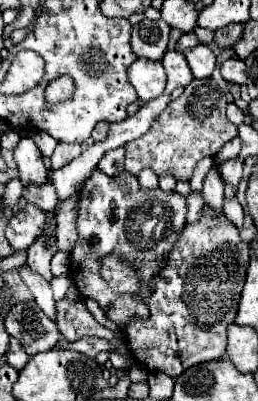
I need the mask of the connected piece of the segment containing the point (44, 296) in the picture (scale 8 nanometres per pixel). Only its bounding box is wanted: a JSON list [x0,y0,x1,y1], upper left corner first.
[20,265,56,319]

